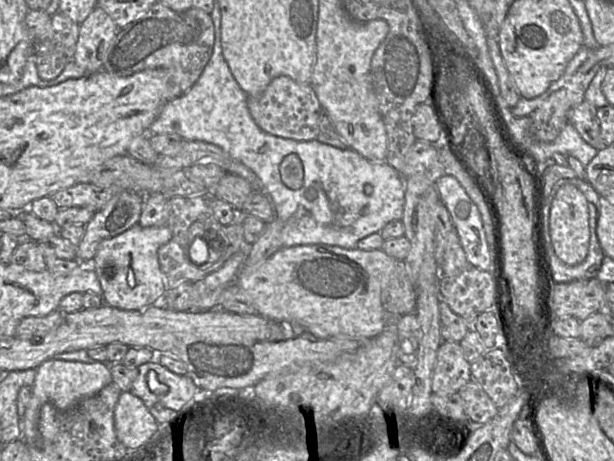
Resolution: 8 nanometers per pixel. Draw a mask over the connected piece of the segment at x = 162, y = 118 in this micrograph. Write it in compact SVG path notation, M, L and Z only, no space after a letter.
M215 30L215 43L213 53L210 60L205 66L202 74L194 85L185 93L177 98L167 101L160 109L157 117L149 126L147 133L151 134L177 134L184 140L188 141L205 141L221 147L226 151L232 158L242 162L245 166L251 169L257 176L258 187L255 190L260 190L265 193L273 206L274 217L276 217L283 226L282 229L282 246L292 247L299 245L312 245L312 244L324 244L331 246L338 246L345 249L354 249L357 247L357 243L373 234L378 233L386 226L389 222L395 220L401 220L404 211L405 204L405 182L401 174L391 167L386 161L371 161L361 156L356 151L347 148L345 150L335 148L333 146L323 144L317 140L312 141L295 141L292 139L285 139L271 135L263 131L252 118L248 106L247 98L248 95L241 89L234 76L232 75L230 68L223 56L221 47L221 30Z

